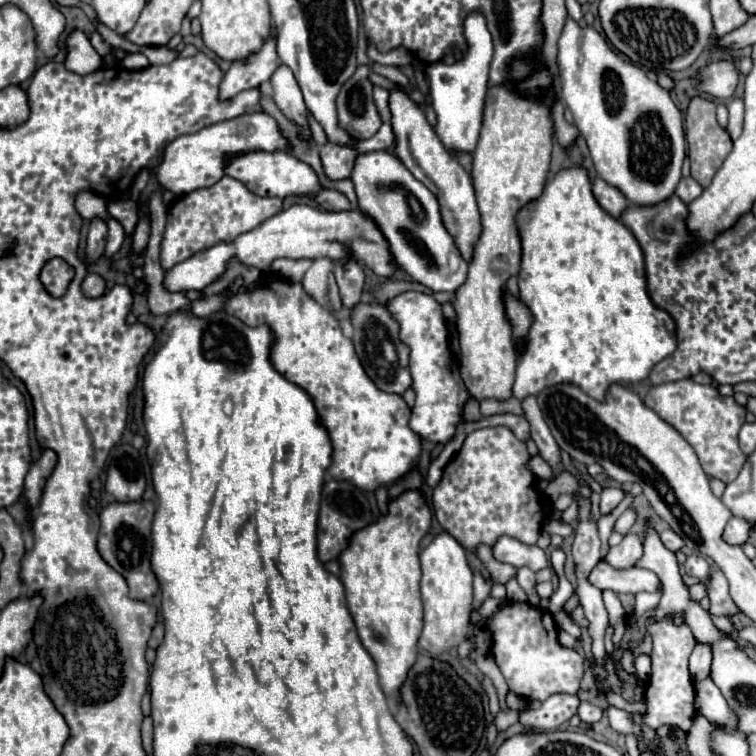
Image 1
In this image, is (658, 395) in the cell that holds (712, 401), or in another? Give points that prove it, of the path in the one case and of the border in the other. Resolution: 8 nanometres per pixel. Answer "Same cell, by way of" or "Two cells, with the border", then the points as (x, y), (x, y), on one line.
Same cell, by way of (680, 388)

